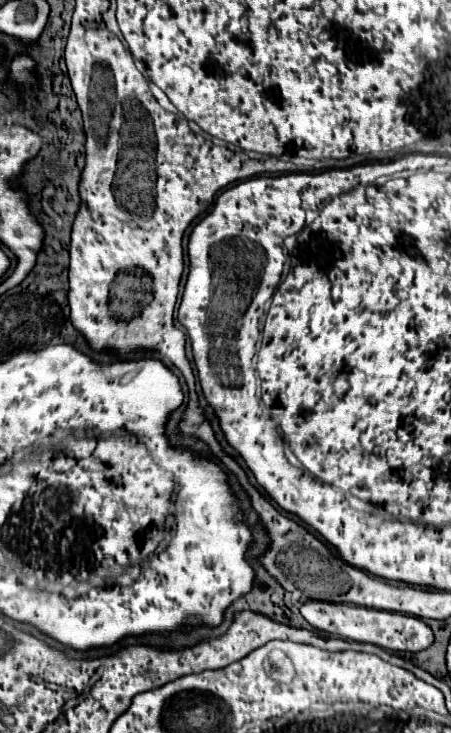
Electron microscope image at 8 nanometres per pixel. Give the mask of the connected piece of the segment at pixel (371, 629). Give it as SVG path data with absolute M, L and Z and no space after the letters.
M308 600L306 604L302 604L300 612L308 620L308 624L322 634L343 638L344 640L376 644L384 650L420 652L420 650L426 650L434 642L432 630L422 620L406 616L406 614L398 614L398 612L372 610L372 608L352 606L352 604L316 602L316 600Z

